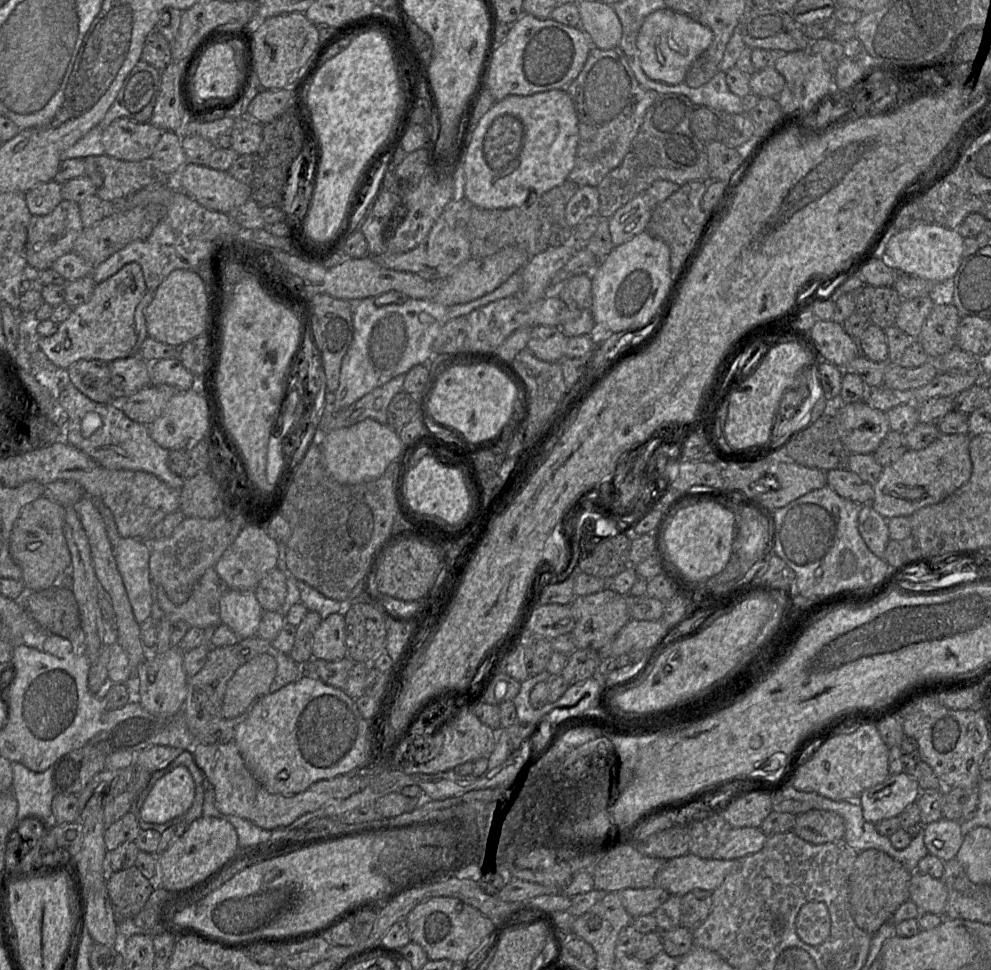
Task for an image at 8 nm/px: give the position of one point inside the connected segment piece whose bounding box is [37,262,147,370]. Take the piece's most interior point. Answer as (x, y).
(103, 328)

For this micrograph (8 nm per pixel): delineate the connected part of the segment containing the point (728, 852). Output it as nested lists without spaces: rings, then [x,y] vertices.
[[[760,827],[732,828],[712,858],[734,860],[754,854],[763,848],[767,838]]]

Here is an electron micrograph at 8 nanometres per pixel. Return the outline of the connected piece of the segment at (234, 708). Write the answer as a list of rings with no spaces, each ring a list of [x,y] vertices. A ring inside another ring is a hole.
[[[269,654],[255,656],[242,665],[229,680],[222,704],[225,719],[238,717],[258,696],[266,696],[277,671],[277,662]]]

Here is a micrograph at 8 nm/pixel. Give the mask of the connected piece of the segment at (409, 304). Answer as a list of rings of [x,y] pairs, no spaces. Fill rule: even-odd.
[[[521,271],[480,298],[464,304],[443,305],[432,299],[410,299],[403,304],[377,307],[374,298],[349,301],[353,322],[352,341],[344,355],[335,394],[335,414],[364,395],[387,383],[412,367],[428,364],[433,358],[432,345],[441,328],[451,319],[467,316],[473,310],[509,296],[515,296],[523,285]]]

